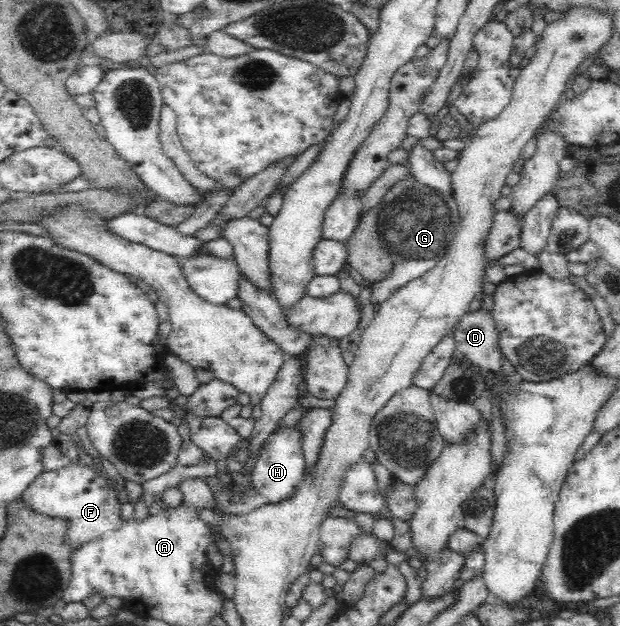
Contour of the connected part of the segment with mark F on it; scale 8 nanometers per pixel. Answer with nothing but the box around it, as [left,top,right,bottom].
[20,462,122,551]

